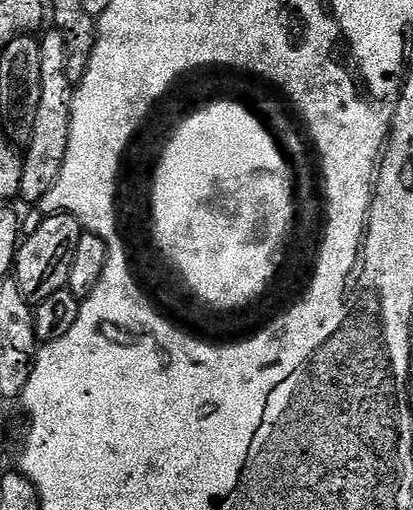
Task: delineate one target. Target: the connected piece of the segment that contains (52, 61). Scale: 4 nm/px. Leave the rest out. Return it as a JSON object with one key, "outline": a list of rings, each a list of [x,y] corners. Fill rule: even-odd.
{"outline":[[[50,30],[46,37],[41,37],[40,43],[40,110],[36,110],[36,130],[32,130],[32,138],[24,152],[18,191],[21,199],[26,199],[34,206],[41,205],[44,194],[48,194],[52,186],[56,186],[56,178],[60,178],[68,150],[75,90],[75,85],[70,84],[66,73],[69,54],[66,52],[64,34]]]}

